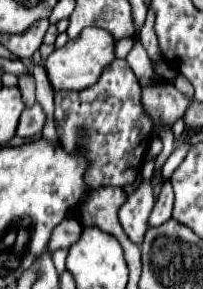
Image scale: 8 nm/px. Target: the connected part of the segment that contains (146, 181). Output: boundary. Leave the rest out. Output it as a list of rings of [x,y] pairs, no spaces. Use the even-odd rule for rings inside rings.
[[[155,159],[144,162],[140,171],[141,183],[139,183],[139,187],[127,197],[125,205],[121,205],[121,209],[119,209],[119,221],[135,245],[143,243],[145,233],[149,229],[147,219],[149,219],[149,213],[155,203],[153,189],[151,189],[154,167]]]

